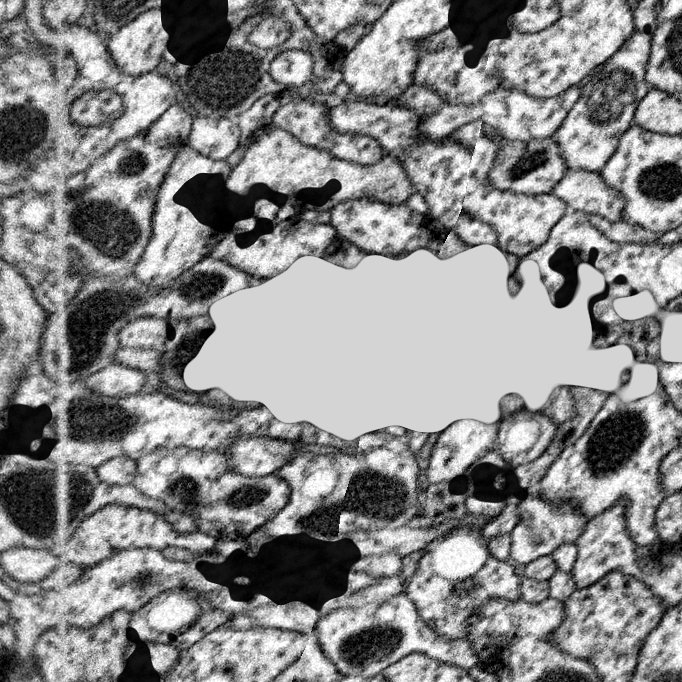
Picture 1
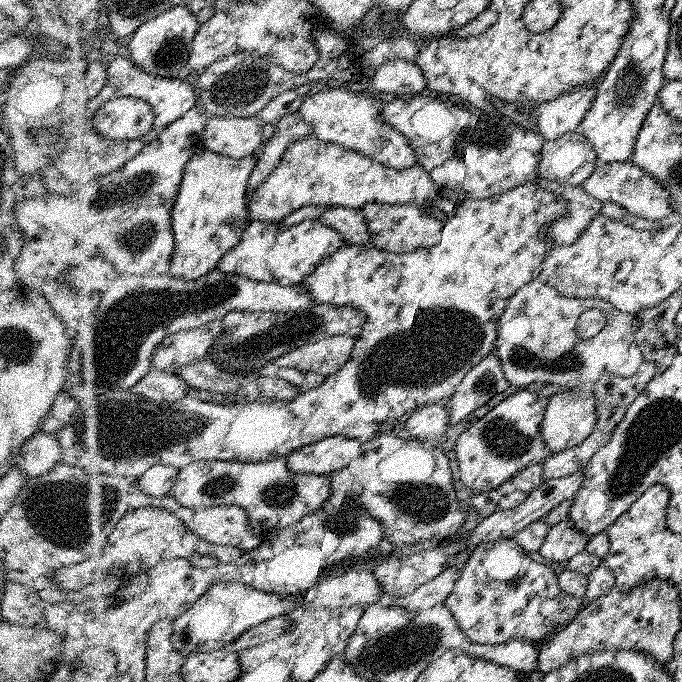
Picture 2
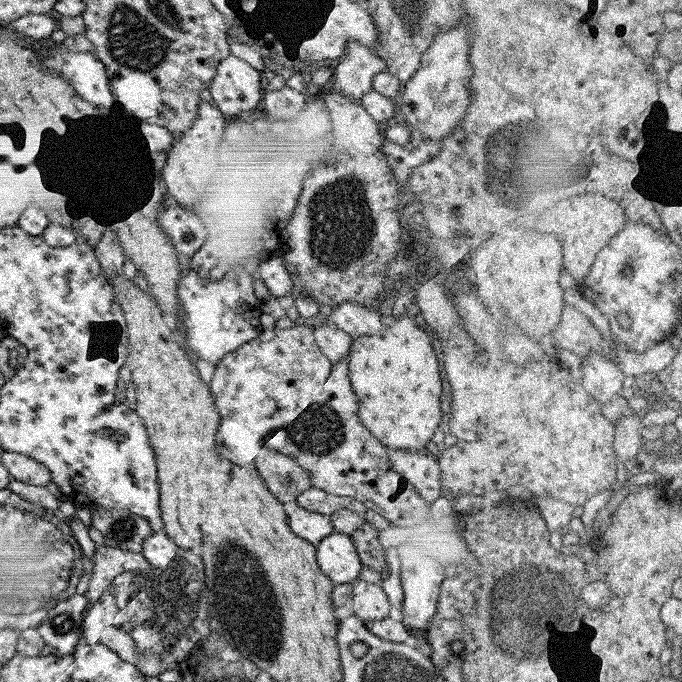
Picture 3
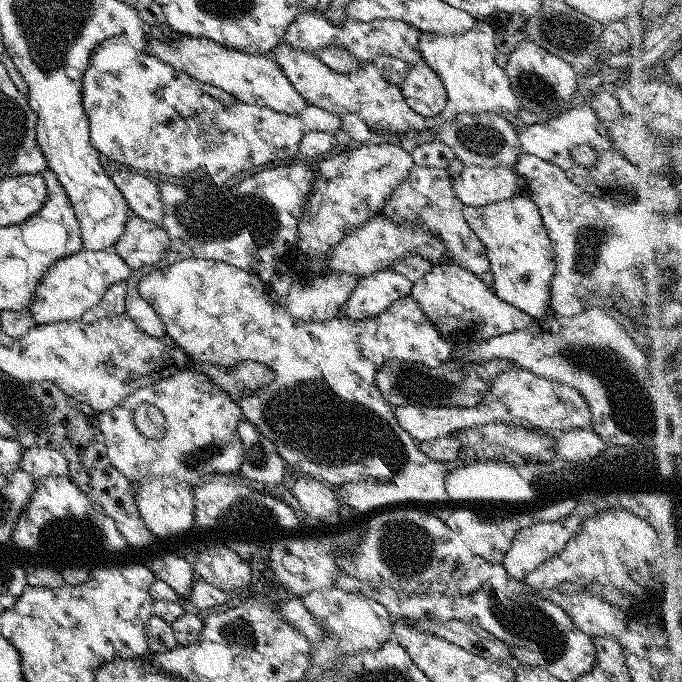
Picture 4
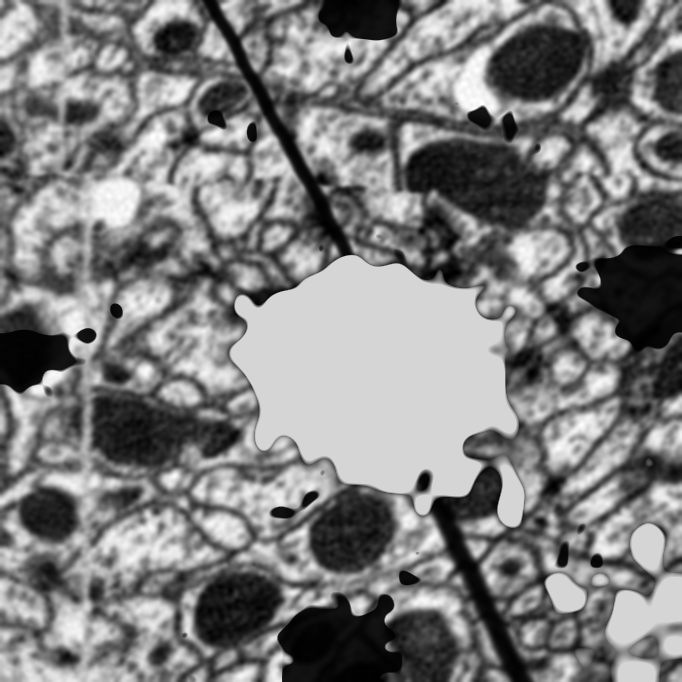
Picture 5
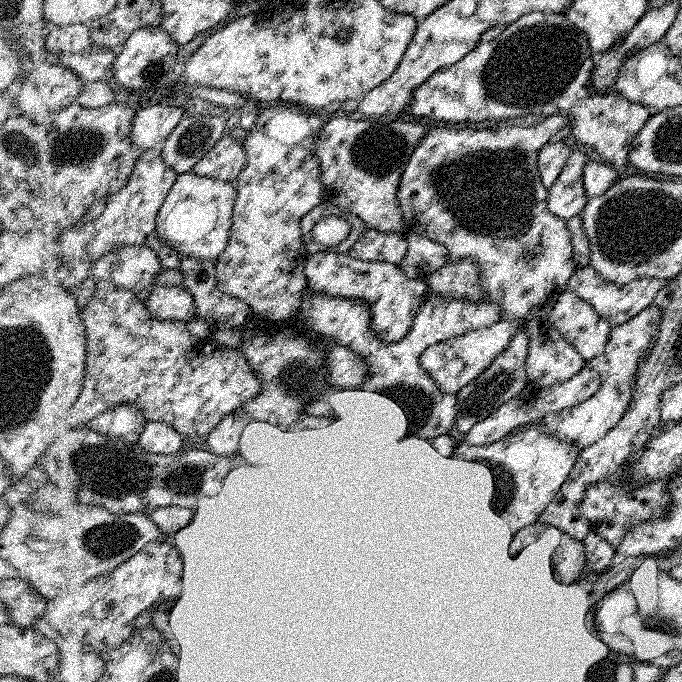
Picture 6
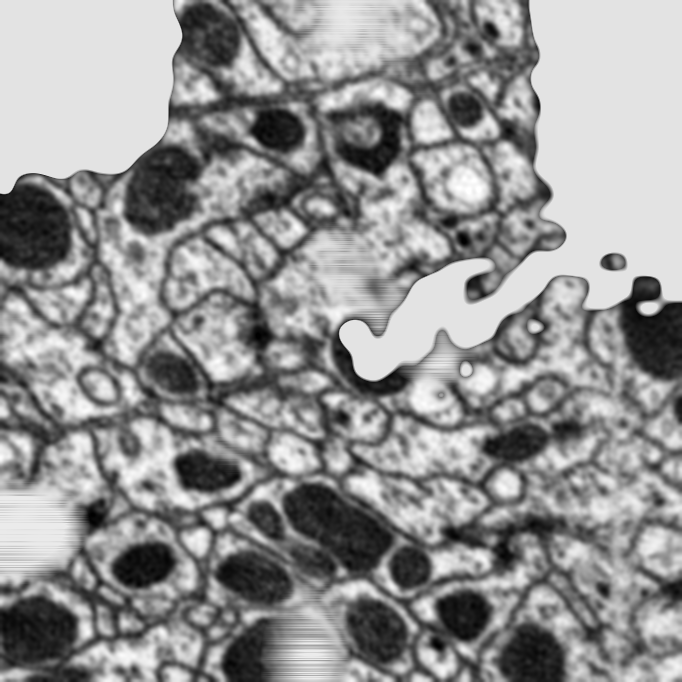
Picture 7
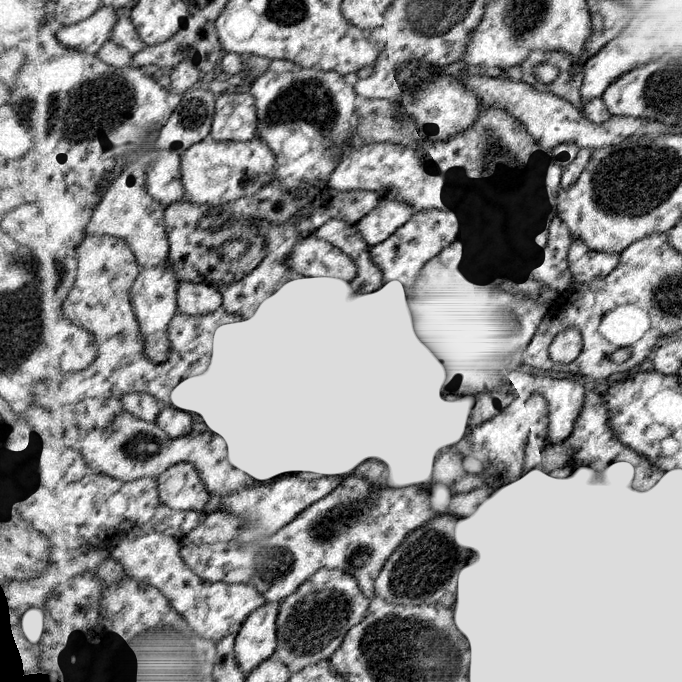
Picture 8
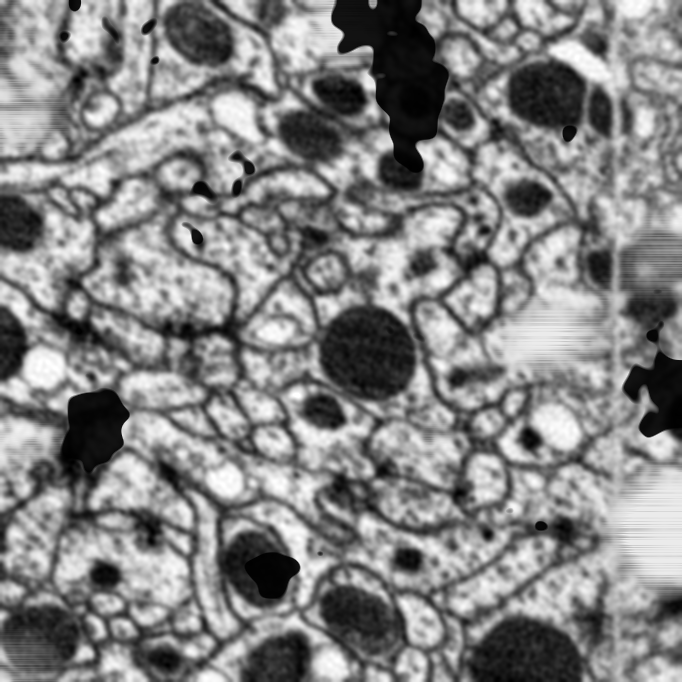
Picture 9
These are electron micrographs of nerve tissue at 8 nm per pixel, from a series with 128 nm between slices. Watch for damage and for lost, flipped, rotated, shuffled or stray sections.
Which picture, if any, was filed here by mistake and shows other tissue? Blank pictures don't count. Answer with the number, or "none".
3

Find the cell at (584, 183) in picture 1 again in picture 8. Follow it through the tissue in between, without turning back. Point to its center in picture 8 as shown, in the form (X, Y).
(643, 187)

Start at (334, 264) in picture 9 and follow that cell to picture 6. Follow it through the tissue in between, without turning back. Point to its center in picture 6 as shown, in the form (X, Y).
(266, 266)

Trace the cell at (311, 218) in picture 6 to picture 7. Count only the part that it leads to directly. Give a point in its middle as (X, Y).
(347, 207)

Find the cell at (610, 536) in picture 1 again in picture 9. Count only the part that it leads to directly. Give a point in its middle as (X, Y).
(41, 636)

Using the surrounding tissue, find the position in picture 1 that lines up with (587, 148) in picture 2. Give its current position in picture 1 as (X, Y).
(570, 150)

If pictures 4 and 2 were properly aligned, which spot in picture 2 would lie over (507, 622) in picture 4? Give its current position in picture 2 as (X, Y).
(253, 614)

